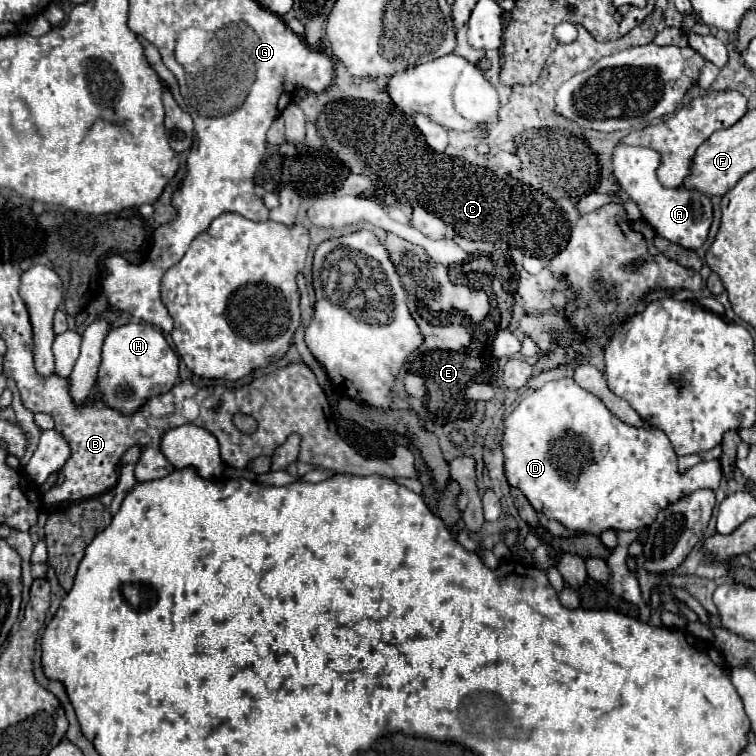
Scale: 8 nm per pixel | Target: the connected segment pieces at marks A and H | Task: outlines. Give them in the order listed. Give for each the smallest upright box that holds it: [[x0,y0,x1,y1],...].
[[613,145,713,249],[97,323,179,413]]

